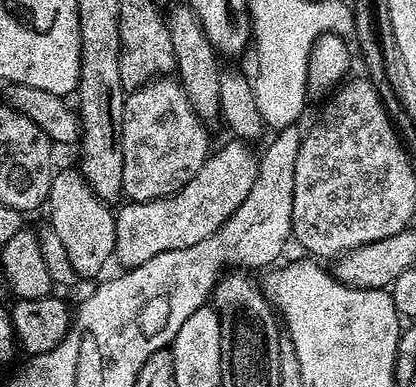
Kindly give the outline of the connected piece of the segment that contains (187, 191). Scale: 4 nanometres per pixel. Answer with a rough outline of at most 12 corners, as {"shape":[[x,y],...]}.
{"shape":[[213,150],[172,197],[117,210],[123,270],[208,239],[248,199],[258,157]]}

